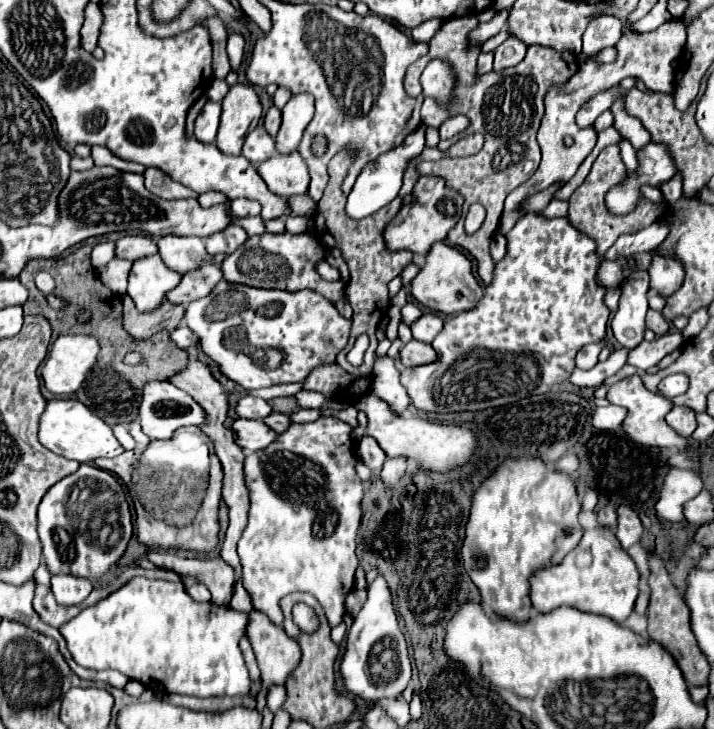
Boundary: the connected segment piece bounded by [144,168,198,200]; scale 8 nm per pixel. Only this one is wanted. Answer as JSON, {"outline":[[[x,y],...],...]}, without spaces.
{"outline":[[[148,168],[144,172],[144,178],[146,178],[146,188],[160,196],[160,198],[166,198],[166,200],[174,200],[174,198],[198,198],[198,194],[174,180],[170,180],[164,172],[158,172],[154,168]]]}

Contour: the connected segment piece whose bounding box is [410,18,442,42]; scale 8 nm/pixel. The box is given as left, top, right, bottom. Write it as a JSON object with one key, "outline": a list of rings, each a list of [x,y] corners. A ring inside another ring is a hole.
{"outline":[[[434,18],[434,20],[426,20],[426,22],[422,22],[420,26],[416,26],[416,28],[412,28],[412,38],[416,40],[416,42],[428,42],[434,34],[436,34],[436,30],[440,28],[440,24],[442,24],[442,20],[438,20],[438,18]]]}

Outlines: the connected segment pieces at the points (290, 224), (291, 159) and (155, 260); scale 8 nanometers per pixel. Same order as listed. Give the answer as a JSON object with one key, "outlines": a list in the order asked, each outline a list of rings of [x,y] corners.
{"outlines":[[[[289,216],[285,222],[287,232],[299,234],[308,230],[308,216]]],[[[292,152],[290,156],[276,154],[270,160],[266,160],[266,164],[260,164],[258,172],[270,188],[270,192],[282,198],[308,192],[310,174],[304,158],[298,152]]],[[[158,254],[134,260],[128,276],[128,296],[140,312],[154,310],[170,288],[176,288],[180,274],[166,268]]]]}

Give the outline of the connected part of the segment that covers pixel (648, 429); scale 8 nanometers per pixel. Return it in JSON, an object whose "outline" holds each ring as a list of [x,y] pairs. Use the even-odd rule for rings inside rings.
{"outline":[[[634,374],[634,376],[630,376],[630,378],[624,378],[624,380],[616,382],[616,384],[612,384],[612,386],[608,388],[608,396],[606,396],[606,398],[608,398],[612,404],[624,406],[624,408],[628,410],[628,416],[626,416],[622,428],[624,428],[624,432],[626,432],[634,442],[644,444],[644,446],[658,446],[658,448],[674,446],[674,448],[678,448],[678,450],[682,452],[682,450],[686,448],[688,440],[682,438],[682,436],[678,436],[678,434],[666,424],[664,416],[666,416],[666,414],[670,412],[670,408],[674,406],[674,404],[672,404],[672,398],[684,394],[684,392],[688,390],[688,387],[689,379],[686,375],[673,374],[664,378],[664,380],[658,384],[658,392],[650,392],[650,390],[646,390],[644,384],[640,382],[640,376]]]}

